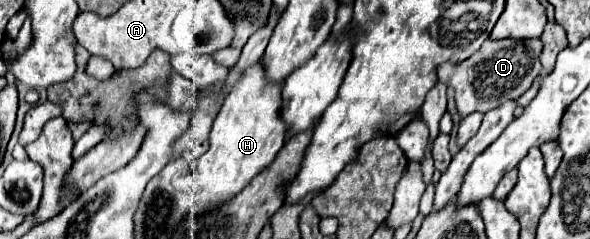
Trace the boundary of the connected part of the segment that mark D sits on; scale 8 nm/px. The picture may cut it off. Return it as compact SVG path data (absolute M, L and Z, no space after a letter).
M487 40L473 56L465 62L445 62L439 66L439 82L453 88L455 104L461 116L469 116L473 112L487 112L495 106L511 98L519 98L533 82L533 78L541 72L539 66L539 40Z

